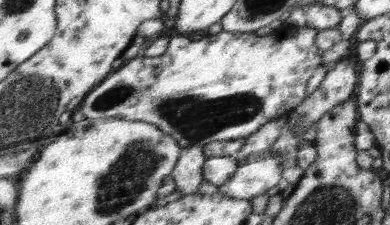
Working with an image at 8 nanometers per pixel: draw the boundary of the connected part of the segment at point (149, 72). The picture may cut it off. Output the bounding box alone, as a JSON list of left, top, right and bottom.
[81,26,322,148]

